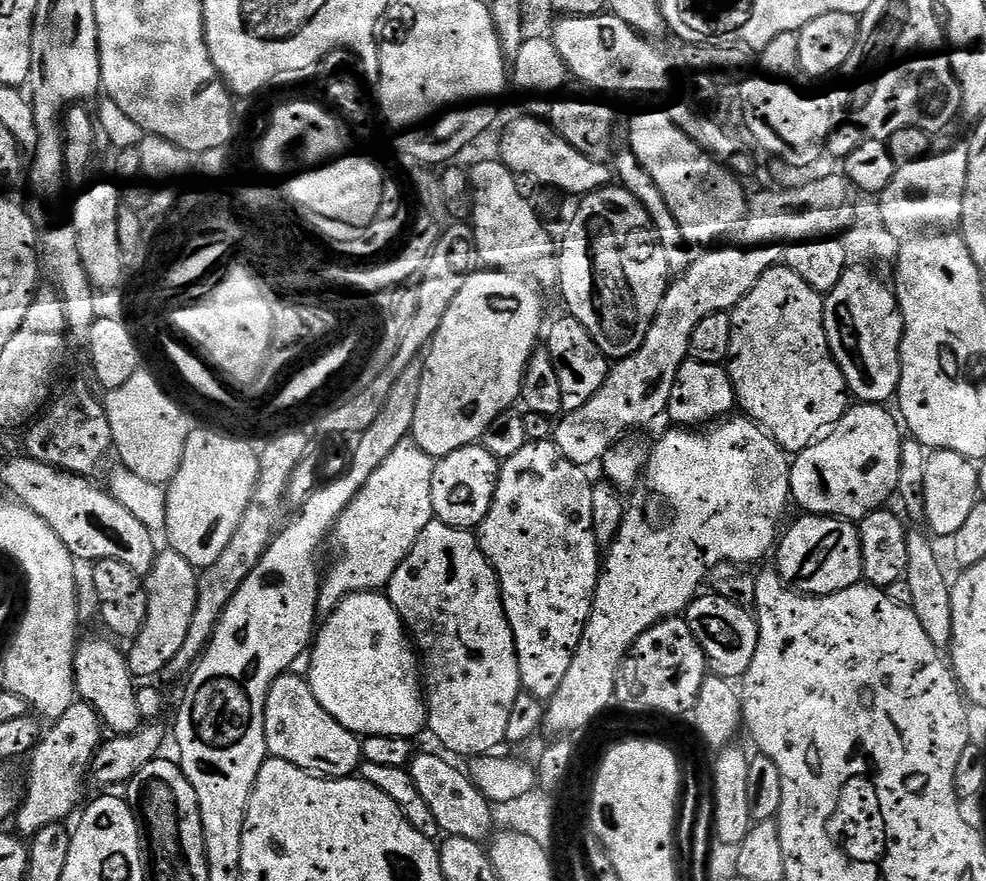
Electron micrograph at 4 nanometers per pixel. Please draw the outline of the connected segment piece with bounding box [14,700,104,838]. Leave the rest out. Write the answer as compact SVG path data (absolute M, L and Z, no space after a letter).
M77 700L63 717L55 721L51 728L41 737L40 742L29 755L28 778L26 780L26 796L22 798L14 816L19 829L25 837L34 836L38 830L50 824L63 821L64 817L77 811L76 806L82 798L82 788L78 782L85 780L86 774L78 770L78 764L90 762L95 751L102 743L104 730L102 722L92 705Z

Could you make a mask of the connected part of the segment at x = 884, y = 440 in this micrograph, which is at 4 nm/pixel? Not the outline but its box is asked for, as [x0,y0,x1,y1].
[790,403,902,522]

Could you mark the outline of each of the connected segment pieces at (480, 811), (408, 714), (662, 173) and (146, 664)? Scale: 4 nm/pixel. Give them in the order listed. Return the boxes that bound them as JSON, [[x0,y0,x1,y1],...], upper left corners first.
[[408,752,496,843],[306,591,428,736],[628,111,750,245],[126,550,198,681]]

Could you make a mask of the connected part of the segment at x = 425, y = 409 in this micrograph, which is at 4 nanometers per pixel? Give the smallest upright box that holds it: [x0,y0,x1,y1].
[410,270,546,458]

